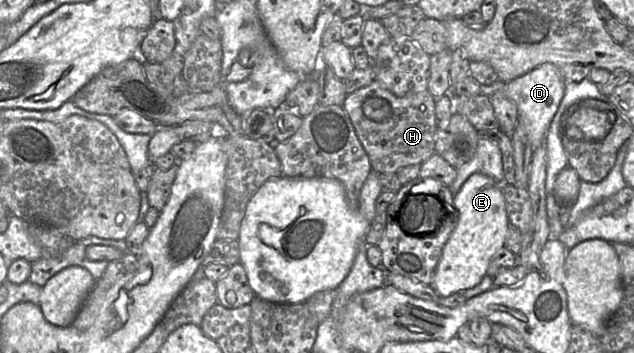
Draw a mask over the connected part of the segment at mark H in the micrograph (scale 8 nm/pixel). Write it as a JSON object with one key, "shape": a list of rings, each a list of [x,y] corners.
{"shape":[[[378,80],[348,94],[343,107],[356,134],[367,152],[372,170],[381,173],[396,173],[401,168],[422,164],[435,153],[437,120],[436,99],[424,90],[409,96],[396,96]]]}

